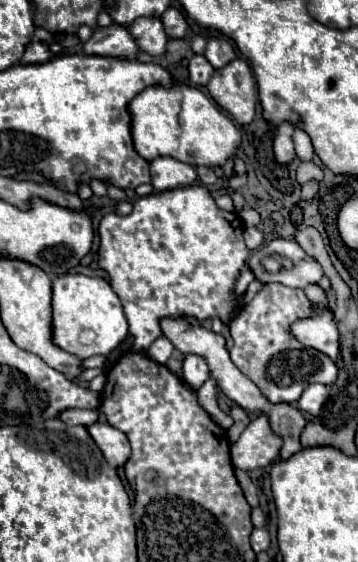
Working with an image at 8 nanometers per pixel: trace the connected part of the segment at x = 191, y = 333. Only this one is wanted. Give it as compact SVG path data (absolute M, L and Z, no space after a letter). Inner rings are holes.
M164 318L162 322L162 332L166 338L172 340L174 348L180 350L182 354L196 354L196 356L202 356L206 362L208 362L208 368L210 368L210 376L216 380L216 384L220 386L220 390L230 398L234 400L238 406L242 406L244 410L250 410L250 412L264 412L270 416L270 422L272 422L272 428L276 434L280 434L284 438L284 446L282 446L282 452L280 452L280 458L282 460L288 460L292 454L300 452L300 434L306 426L306 420L302 416L302 412L290 404L272 404L268 402L260 390L254 386L252 380L244 378L244 374L240 374L240 370L232 364L230 360L230 354L226 350L226 340L222 334L214 334L212 330L206 330L202 326L194 326L190 324L188 320L184 318ZM280 416L286 416L290 420L290 424L286 428L280 428Z

